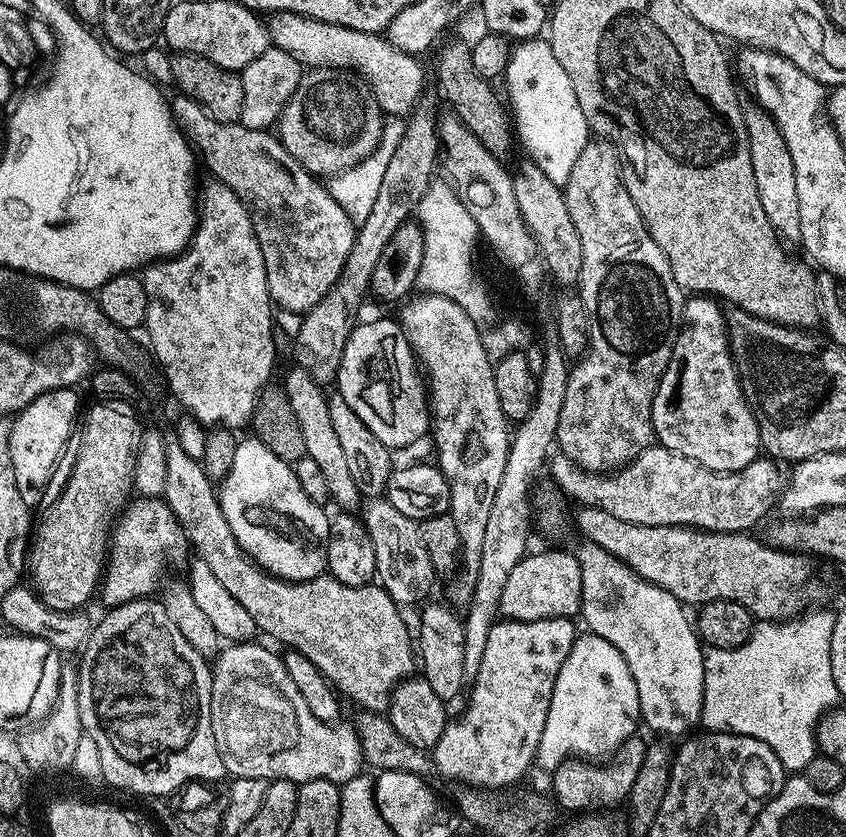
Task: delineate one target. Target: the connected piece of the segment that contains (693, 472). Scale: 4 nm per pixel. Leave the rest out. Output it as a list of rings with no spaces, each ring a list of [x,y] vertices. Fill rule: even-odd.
[[[649,446],[631,464],[624,465],[607,478],[601,478],[592,492],[596,492],[596,497],[600,499],[600,508],[626,523],[697,526],[702,530],[743,533],[763,514],[771,500],[777,499],[782,480],[780,484],[776,467],[775,459],[757,458],[737,472],[709,472],[707,468],[679,456],[677,452],[671,452],[669,448]]]

